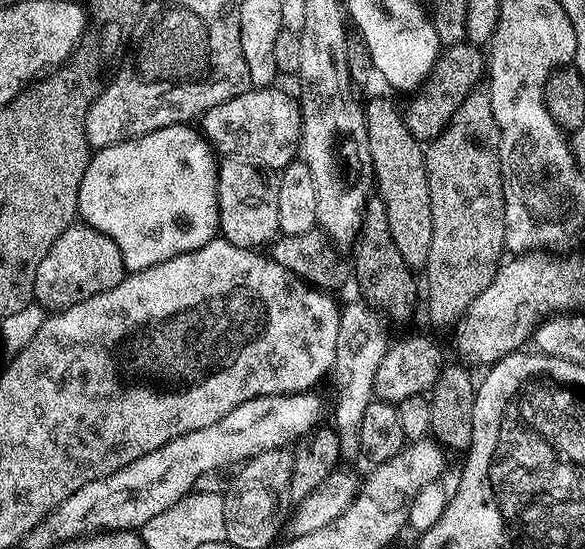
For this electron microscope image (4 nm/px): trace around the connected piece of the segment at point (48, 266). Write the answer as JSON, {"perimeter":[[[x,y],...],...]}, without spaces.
{"perimeter":[[[74,223],[55,239],[55,243],[51,243],[51,251],[43,255],[39,271],[35,271],[33,295],[43,310],[60,311],[75,303],[83,303],[83,299],[91,299],[91,295],[111,291],[115,283],[125,278],[126,272],[123,255],[113,240],[95,227]]]}

